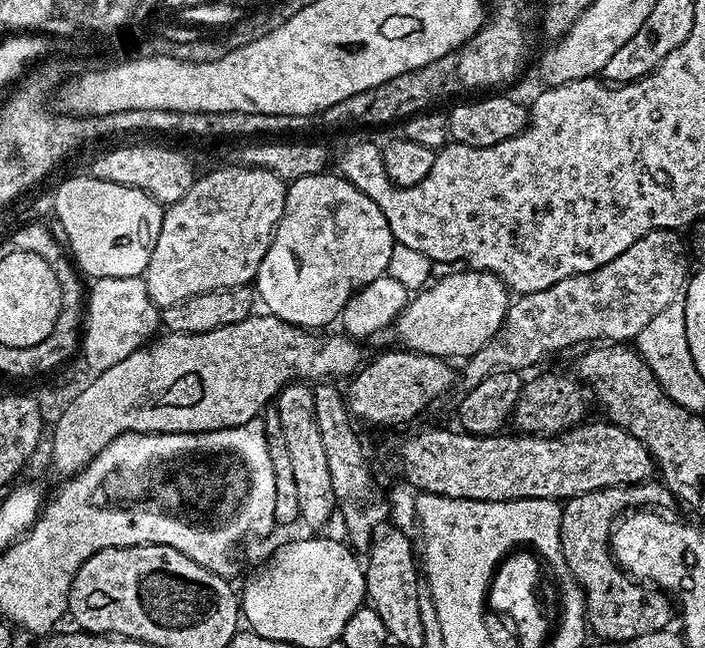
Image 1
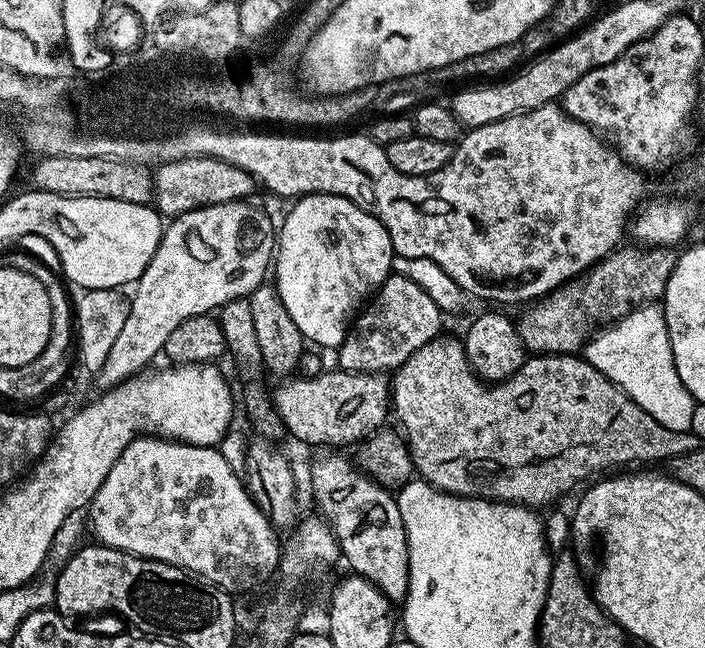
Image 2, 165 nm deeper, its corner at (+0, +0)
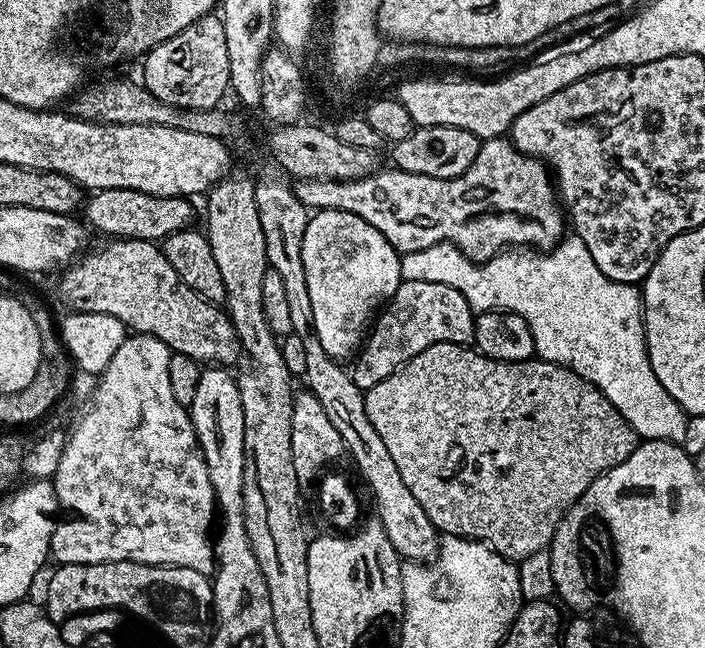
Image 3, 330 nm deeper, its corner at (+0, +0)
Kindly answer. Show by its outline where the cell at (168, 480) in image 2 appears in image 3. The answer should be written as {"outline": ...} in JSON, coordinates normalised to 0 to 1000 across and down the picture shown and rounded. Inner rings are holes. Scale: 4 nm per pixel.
{"outline":[[[203,515],[183,517],[167,534],[162,552],[156,552],[153,569],[140,576],[136,600],[130,605],[130,625],[113,642],[113,650],[102,660],[102,668],[95,668],[91,681],[91,710],[108,710],[98,719],[96,728],[87,727],[82,735],[84,759],[82,778],[91,784],[91,802],[81,807],[78,826],[92,827],[96,832],[98,860],[102,861],[139,861],[143,870],[157,870],[167,864],[191,864],[196,870],[224,870],[245,877],[274,877],[282,883],[295,886],[308,875],[309,864],[304,856],[304,833],[295,826],[301,821],[301,801],[309,792],[309,767],[301,755],[295,721],[289,711],[289,702],[284,698],[284,684],[278,679],[278,665],[272,660],[272,644],[268,631],[247,614],[247,602],[241,602],[241,552],[244,539],[234,534],[224,522]]]}

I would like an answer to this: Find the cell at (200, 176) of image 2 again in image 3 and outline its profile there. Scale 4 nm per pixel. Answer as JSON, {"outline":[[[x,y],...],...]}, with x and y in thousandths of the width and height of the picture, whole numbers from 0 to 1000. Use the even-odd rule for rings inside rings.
{"outline":[[[145,290],[126,302],[130,304],[122,309],[116,321],[118,338],[126,353],[138,352],[149,358],[153,367],[230,373],[241,360],[255,358],[274,344],[274,310],[264,302],[220,302],[177,290]]]}

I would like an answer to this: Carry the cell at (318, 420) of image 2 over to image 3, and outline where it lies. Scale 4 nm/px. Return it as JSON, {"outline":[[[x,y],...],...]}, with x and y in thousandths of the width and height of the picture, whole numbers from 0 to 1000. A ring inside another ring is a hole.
{"outline":[[[159,367],[148,375],[153,377],[133,384],[132,389],[121,387],[112,400],[84,421],[85,457],[98,469],[95,474],[101,480],[156,485],[156,491],[167,491],[167,497],[173,497],[177,508],[224,522],[245,543],[264,546],[264,552],[295,565],[329,565],[342,554],[340,528],[335,523],[322,480],[270,448],[270,441],[264,441],[264,435],[252,429],[252,417],[247,417],[247,410],[235,404],[235,392],[226,375],[169,367]]]}

